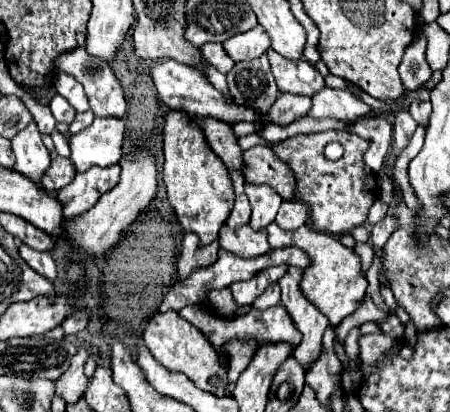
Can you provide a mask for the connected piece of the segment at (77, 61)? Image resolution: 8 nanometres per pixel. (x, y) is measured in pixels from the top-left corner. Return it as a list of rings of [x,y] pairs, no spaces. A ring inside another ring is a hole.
[[[75,48],[57,58],[57,72],[75,76],[89,98],[91,110],[97,118],[123,118],[127,102],[123,88],[111,72],[109,64],[87,54],[85,48]]]

